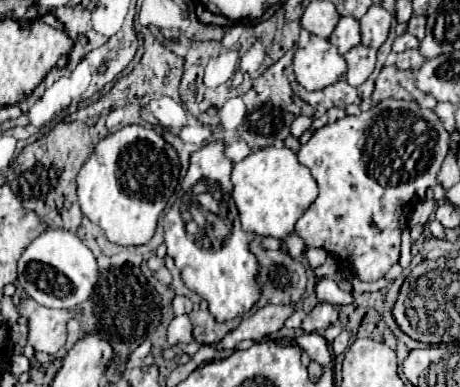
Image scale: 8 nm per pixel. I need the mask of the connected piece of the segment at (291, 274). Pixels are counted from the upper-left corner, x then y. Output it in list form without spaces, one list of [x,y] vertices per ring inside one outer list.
[[[261,237],[251,239],[249,249],[255,253],[259,261],[257,281],[261,287],[261,297],[255,303],[257,307],[263,305],[293,305],[297,303],[307,285],[305,265],[283,251],[267,251],[261,245]]]

